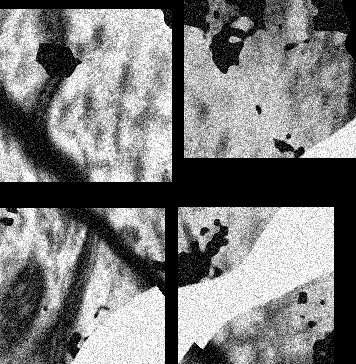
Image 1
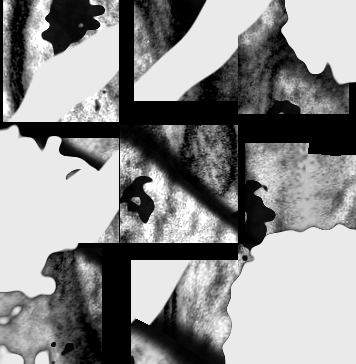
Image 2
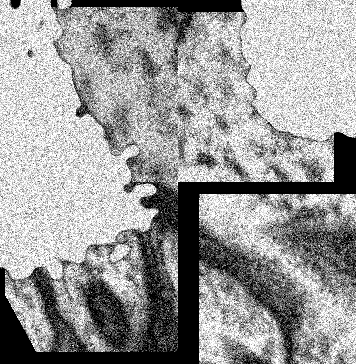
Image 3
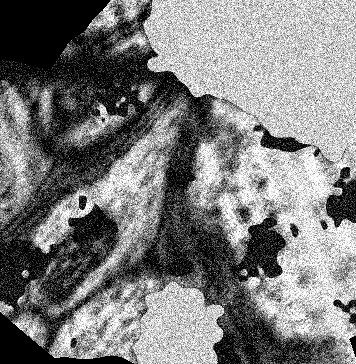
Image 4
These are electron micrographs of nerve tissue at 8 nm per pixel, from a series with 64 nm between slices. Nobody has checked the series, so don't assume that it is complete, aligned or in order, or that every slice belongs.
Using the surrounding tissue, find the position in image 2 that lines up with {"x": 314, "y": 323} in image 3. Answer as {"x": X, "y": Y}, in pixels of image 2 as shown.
{"x": 311, "y": 91}

